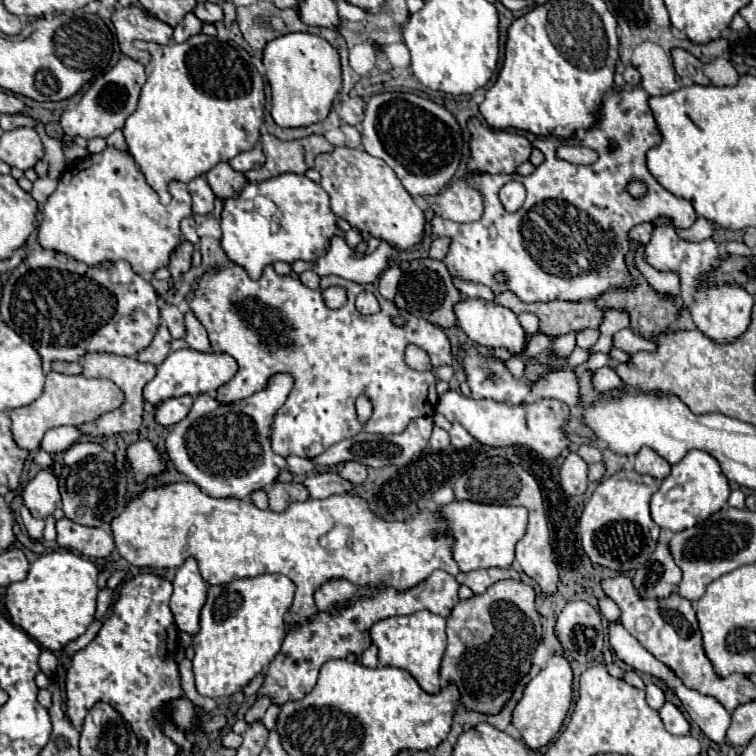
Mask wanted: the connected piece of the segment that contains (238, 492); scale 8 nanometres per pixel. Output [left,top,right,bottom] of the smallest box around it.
[165,376,291,498]

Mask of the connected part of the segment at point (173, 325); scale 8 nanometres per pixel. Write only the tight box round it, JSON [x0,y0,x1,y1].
[161,304,185,338]

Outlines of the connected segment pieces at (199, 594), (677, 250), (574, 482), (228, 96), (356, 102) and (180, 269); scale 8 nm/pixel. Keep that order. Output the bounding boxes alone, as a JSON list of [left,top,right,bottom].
[[171,558,209,636],[645,226,753,342],[561,452,587,496],[123,34,265,200],[339,98,365,126],[169,240,193,278]]

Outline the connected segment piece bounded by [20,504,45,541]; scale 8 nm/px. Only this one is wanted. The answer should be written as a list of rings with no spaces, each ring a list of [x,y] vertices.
[[[23,504],[20,509],[21,522],[27,530],[29,536],[36,541],[40,541],[40,534],[43,531],[45,521],[32,516],[27,507]]]

